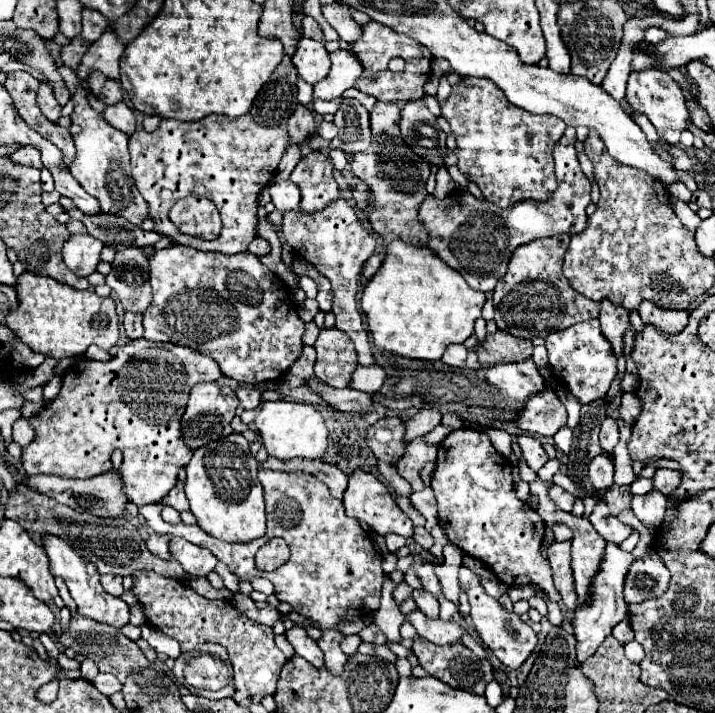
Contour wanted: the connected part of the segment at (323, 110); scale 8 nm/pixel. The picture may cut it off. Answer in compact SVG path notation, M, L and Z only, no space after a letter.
M320 99L313 100L314 111L319 115L327 115L328 113L335 113L339 105L341 105L341 103L339 103L339 100L337 99L334 101L321 101Z

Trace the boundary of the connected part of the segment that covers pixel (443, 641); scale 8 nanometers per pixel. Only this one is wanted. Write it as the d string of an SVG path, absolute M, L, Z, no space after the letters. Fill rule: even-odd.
M413 609L409 615L405 615L405 621L409 621L423 639L435 645L449 645L453 641L459 641L459 637L465 633L461 625L443 619L429 619L419 609Z

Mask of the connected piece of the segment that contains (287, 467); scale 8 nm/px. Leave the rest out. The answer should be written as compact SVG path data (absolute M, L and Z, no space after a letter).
M269 457L263 467L267 467L267 469L279 469L279 471L307 471L307 473L319 477L329 487L329 491L333 493L333 497L337 497L337 499L343 499L343 493L347 489L347 475L341 469L337 469L335 465L325 463L323 459L279 461L275 457Z

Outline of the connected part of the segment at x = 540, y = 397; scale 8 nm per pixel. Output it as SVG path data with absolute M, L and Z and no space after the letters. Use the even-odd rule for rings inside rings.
M549 389L533 395L527 401L527 409L517 419L517 425L523 431L541 437L553 437L561 427L565 427L565 423L567 411L563 403L557 399L557 395Z

